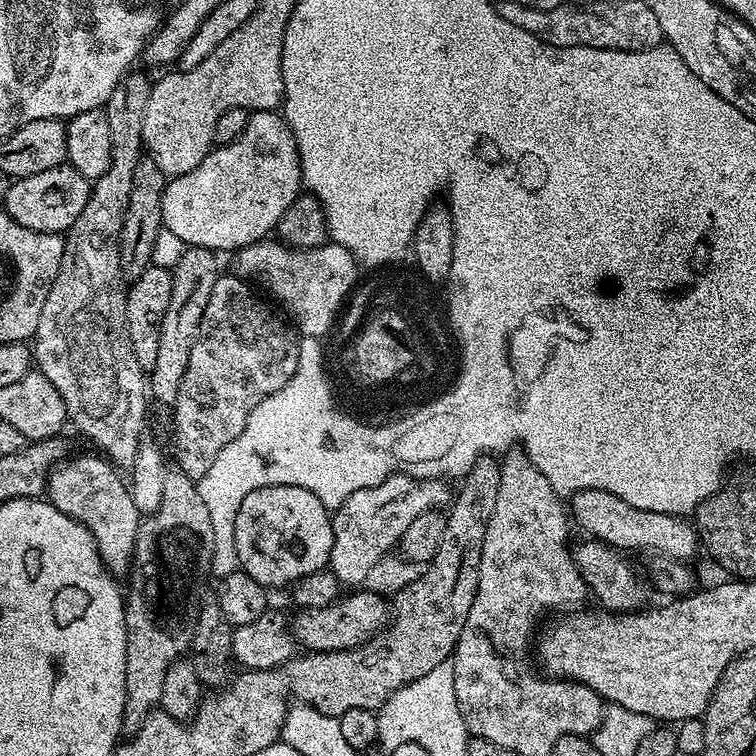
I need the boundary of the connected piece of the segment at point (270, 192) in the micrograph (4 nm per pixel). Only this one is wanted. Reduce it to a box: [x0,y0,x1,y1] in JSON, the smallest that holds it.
[160,111,301,254]

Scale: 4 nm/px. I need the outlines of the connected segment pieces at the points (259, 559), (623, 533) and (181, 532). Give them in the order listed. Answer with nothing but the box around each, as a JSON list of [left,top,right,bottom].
[[232,484,334,590],[570,488,698,562],[125,471,215,733]]

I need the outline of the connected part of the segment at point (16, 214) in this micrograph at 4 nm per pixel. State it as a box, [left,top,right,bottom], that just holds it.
[2,166,92,233]

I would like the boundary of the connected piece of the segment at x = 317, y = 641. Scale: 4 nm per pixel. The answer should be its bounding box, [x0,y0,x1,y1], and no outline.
[294,590,390,652]

